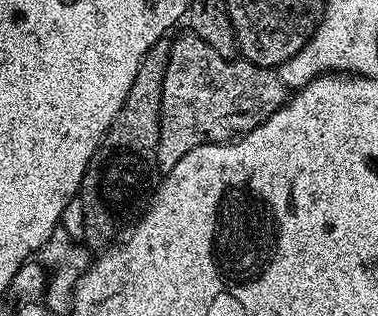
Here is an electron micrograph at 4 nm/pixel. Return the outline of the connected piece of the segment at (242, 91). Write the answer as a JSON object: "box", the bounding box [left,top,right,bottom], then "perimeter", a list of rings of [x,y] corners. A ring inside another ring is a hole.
{"box":[158,31,288,171],"perimeter":[[[189,31],[170,46],[168,71],[164,71],[164,91],[160,107],[160,139],[158,140],[158,168],[169,171],[192,151],[201,145],[225,145],[250,133],[260,123],[264,123],[288,100],[288,90],[278,78],[274,69],[265,69],[245,59],[222,57],[204,39]]]}

